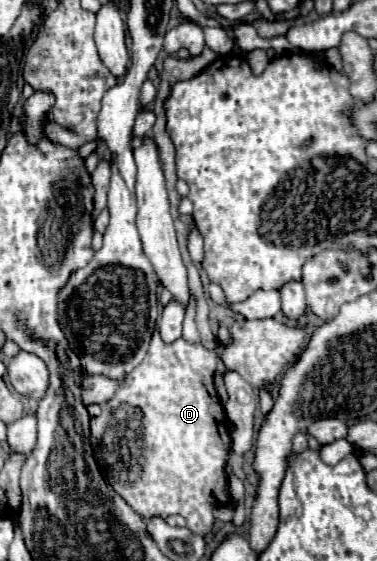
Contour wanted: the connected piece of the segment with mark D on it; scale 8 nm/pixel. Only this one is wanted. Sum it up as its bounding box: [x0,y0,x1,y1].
[103,332,231,536]

